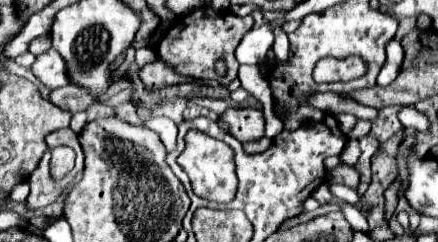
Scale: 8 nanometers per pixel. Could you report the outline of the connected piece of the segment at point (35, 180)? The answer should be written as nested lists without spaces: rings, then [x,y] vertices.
[[[47,151],[41,157],[37,169],[27,179],[31,185],[31,193],[27,197],[29,209],[37,209],[37,207],[45,207],[45,205],[53,203],[61,195],[61,191],[69,185],[69,181],[83,169],[83,161],[79,161],[79,165],[75,165],[69,175],[65,175],[63,179],[53,179],[51,171],[49,171],[49,159],[51,159],[51,151]]]

